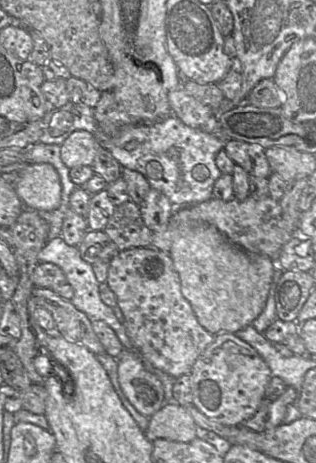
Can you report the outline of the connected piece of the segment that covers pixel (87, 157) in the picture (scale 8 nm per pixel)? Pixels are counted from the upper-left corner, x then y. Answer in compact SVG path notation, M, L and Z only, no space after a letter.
M76 130L61 144L61 159L69 169L77 166L92 166L102 148L90 132Z

